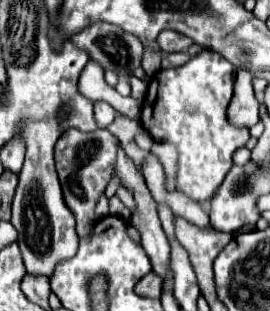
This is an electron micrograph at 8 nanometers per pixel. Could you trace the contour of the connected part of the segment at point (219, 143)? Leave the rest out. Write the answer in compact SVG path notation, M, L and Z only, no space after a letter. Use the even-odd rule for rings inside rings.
M203 50L179 68L157 72L147 90L147 94L157 94L157 98L153 104L143 102L141 108L141 122L145 122L151 138L169 142L179 150L175 188L199 204L213 198L213 192L219 190L225 174L233 166L233 154L245 148L249 140L249 130L229 126L225 116L233 96L233 80L233 64L217 52Z

